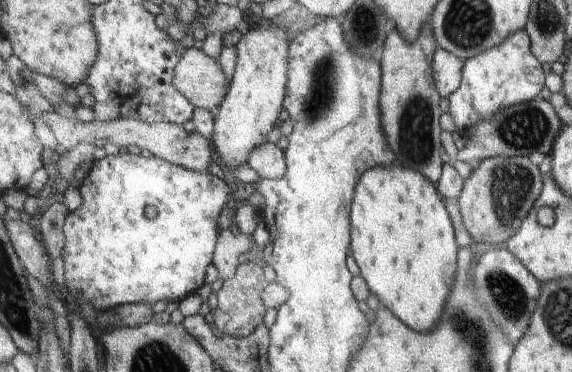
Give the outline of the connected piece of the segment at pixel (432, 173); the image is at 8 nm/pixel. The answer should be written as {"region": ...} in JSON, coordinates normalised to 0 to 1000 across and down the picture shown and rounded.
{"region":[[[750,56],[736,67],[722,108],[710,108],[689,78],[673,99],[663,159],[666,210],[663,245],[664,331],[675,384],[691,417],[691,438],[736,465],[760,495],[769,476],[776,417],[767,411],[766,317],[769,258],[755,212],[755,156],[764,121]]]}

